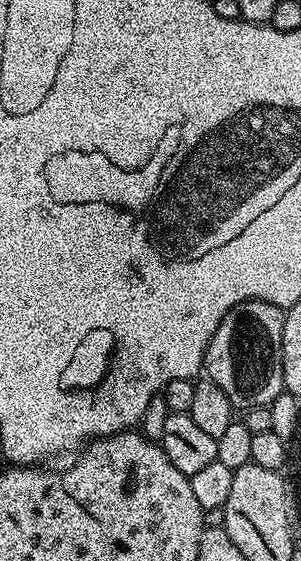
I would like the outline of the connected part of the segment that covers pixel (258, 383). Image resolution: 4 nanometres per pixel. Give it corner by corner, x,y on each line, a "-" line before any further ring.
240,301
219,323
215,335
209,340
203,369
208,380
223,387
223,395
227,395
234,410
270,406
283,392
281,332
284,326
283,310
266,301

